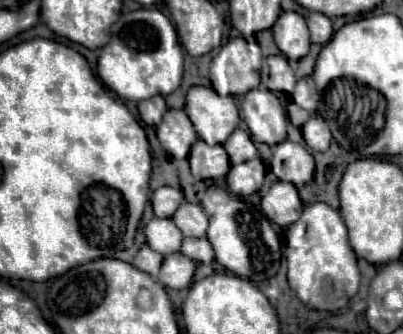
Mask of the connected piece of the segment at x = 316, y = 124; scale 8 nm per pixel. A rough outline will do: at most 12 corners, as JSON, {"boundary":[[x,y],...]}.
{"boundary":[[312,115],[302,135],[312,151],[328,151],[332,133],[320,115]]}

